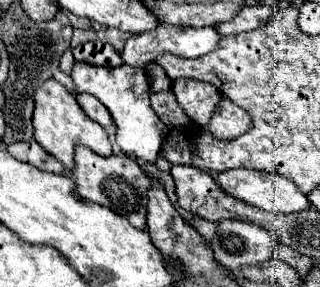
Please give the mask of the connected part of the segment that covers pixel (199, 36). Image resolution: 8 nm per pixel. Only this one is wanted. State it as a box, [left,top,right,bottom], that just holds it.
[120,24,222,68]

